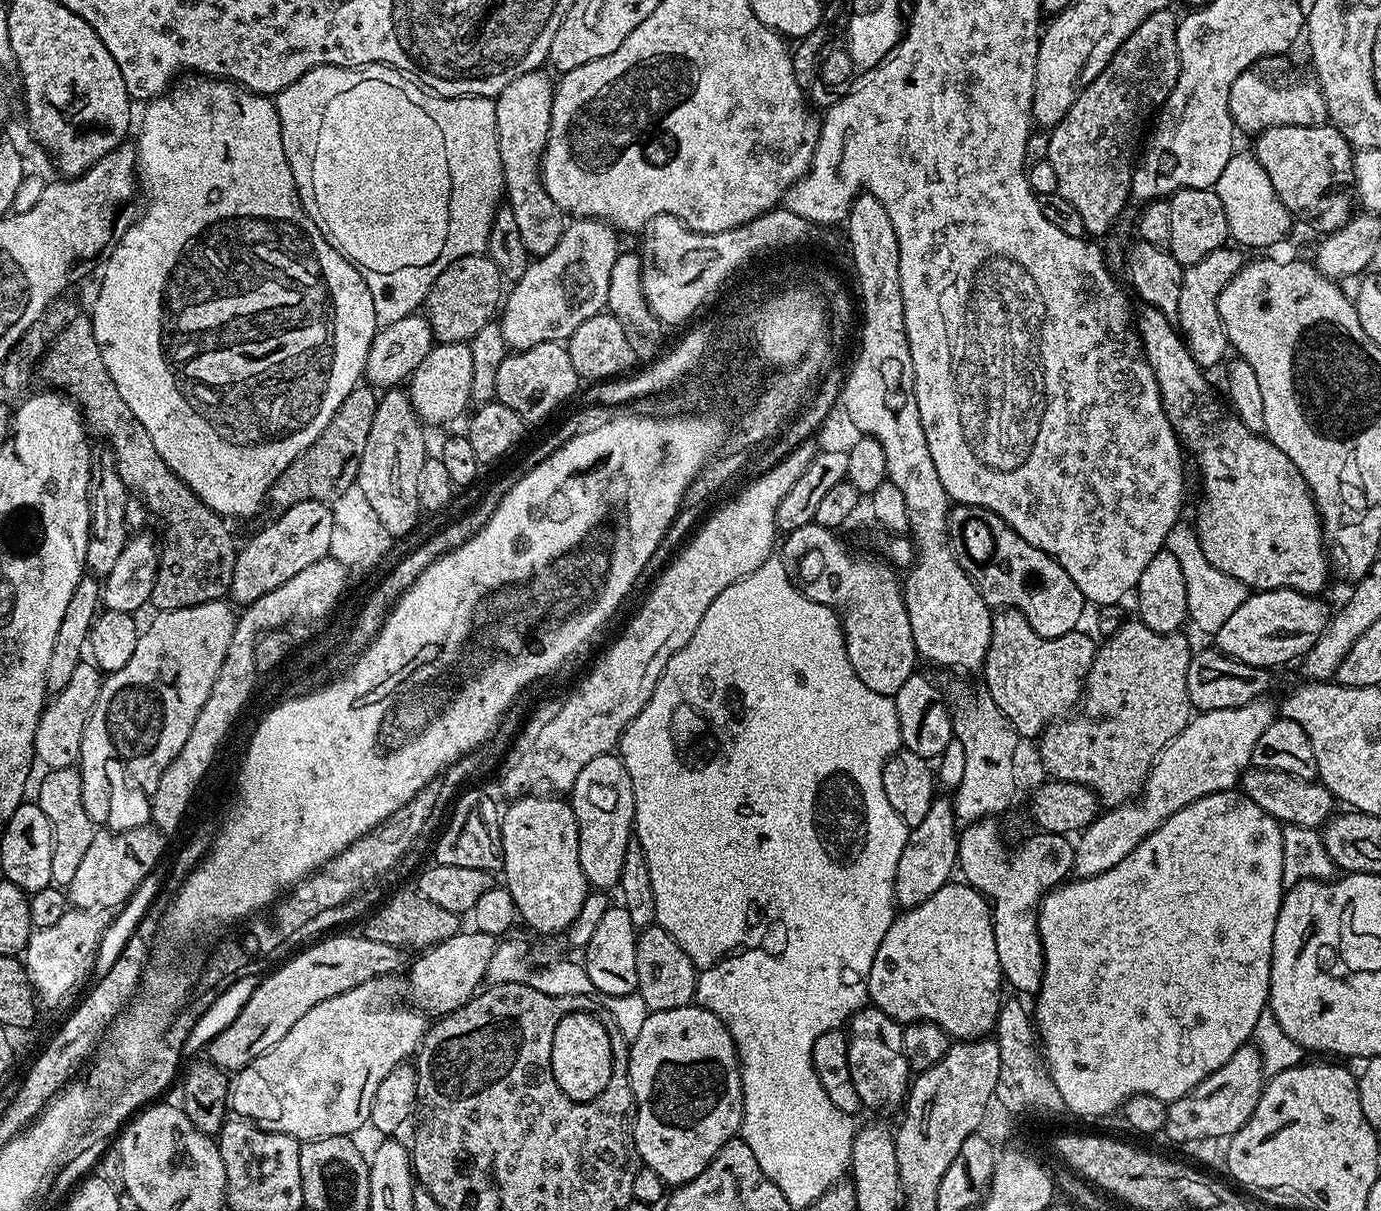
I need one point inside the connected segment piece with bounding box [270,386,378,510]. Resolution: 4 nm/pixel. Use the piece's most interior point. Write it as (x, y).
(326, 469)

